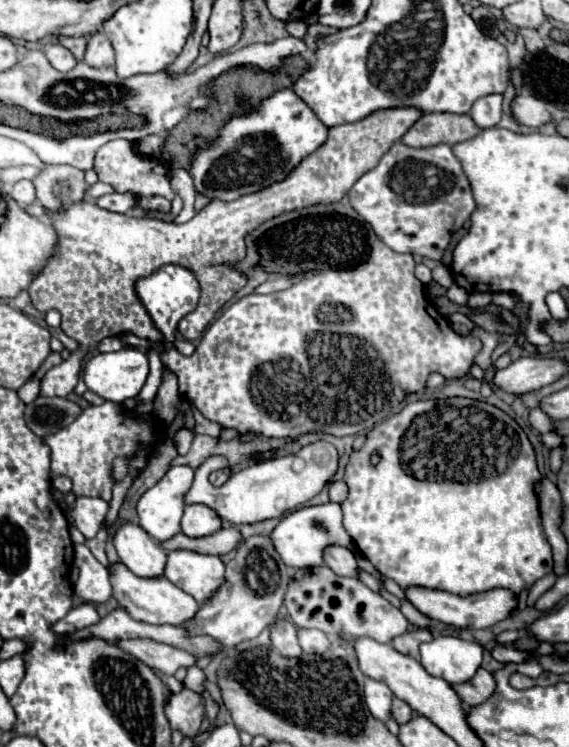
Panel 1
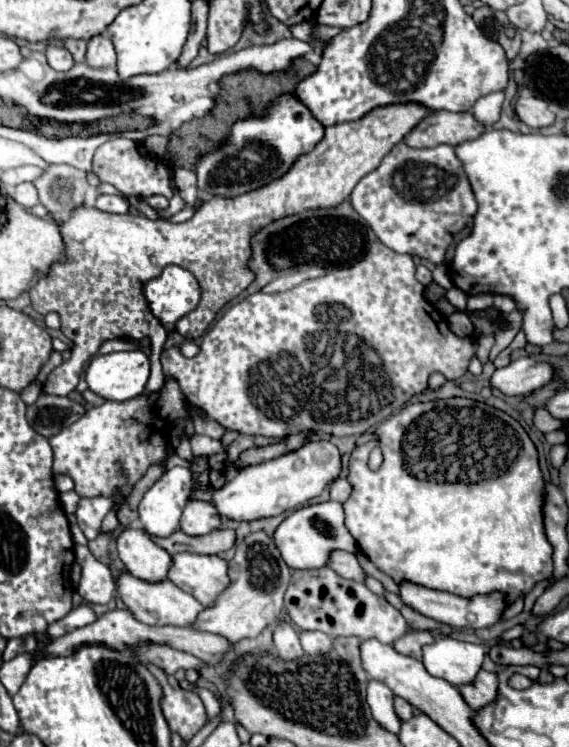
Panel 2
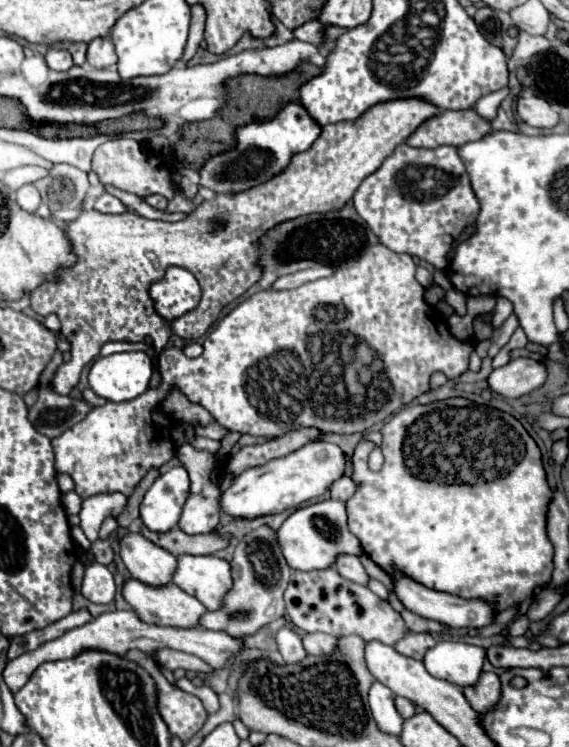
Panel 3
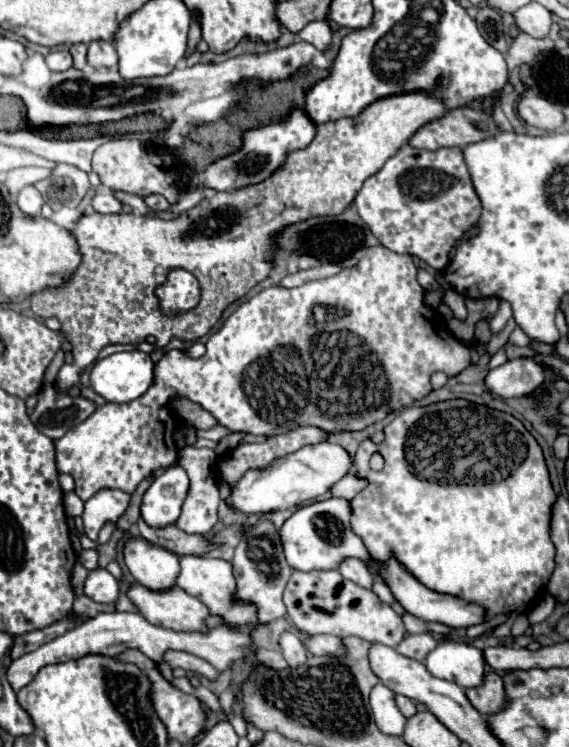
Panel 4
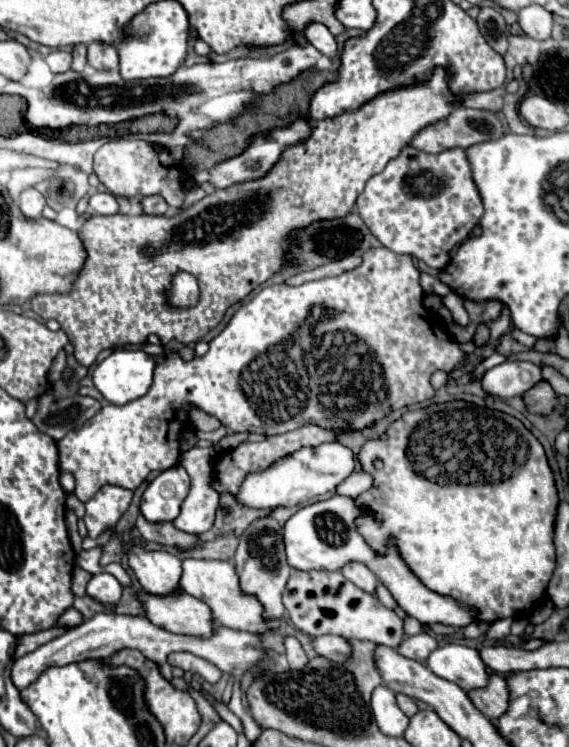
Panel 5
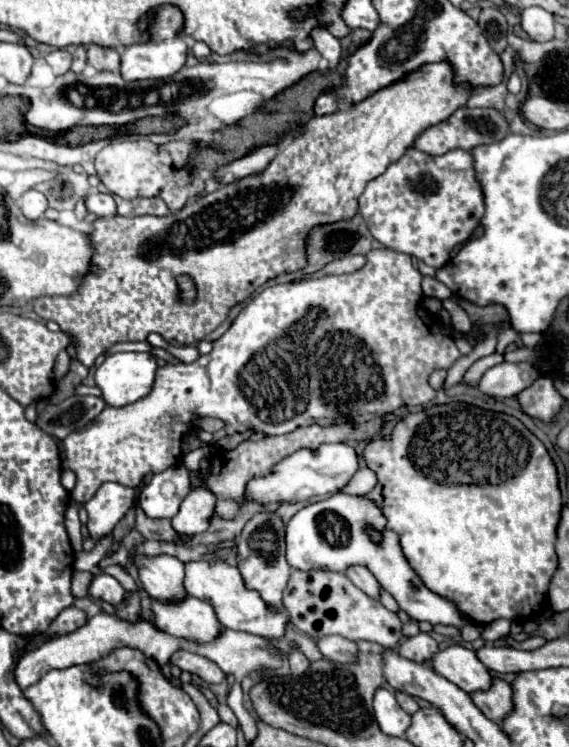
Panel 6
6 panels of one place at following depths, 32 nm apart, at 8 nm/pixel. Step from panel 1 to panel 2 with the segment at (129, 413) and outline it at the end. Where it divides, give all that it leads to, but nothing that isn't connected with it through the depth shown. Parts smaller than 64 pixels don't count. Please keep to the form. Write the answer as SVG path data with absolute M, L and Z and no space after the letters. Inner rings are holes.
M160 392L136 396L124 402L104 402L102 406L88 408L78 422L50 438L50 446L54 450L54 474L68 474L74 480L76 494L82 498L114 496L116 492L128 496L134 484L152 464L162 464L170 456L170 444L164 440L168 422L156 416L156 396L160 396Z

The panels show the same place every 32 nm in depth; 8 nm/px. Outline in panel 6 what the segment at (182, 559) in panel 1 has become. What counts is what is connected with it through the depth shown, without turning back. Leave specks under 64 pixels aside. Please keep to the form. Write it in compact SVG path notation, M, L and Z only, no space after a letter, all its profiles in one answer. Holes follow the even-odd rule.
M188 562L186 566L186 578L184 578L184 588L190 596L206 600L214 606L218 620L238 632L248 632L256 634L262 638L272 638L272 640L282 640L286 636L286 628L290 626L290 616L286 608L268 608L264 600L260 600L260 592L252 592L250 588L244 588L244 580L238 572L236 566L228 562Z

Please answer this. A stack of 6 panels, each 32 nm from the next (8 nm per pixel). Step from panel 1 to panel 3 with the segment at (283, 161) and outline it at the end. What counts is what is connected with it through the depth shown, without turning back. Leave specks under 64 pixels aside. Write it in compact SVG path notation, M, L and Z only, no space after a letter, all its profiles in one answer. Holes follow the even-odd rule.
M290 102L272 120L240 126L236 130L238 146L230 152L210 158L202 166L200 186L210 188L214 192L224 192L224 194L242 192L252 186L258 186L258 184L270 180L272 176L276 176L278 172L282 172L288 166L292 154L308 150L312 146L312 142L318 138L318 134L320 134L320 126L310 118L306 108Z

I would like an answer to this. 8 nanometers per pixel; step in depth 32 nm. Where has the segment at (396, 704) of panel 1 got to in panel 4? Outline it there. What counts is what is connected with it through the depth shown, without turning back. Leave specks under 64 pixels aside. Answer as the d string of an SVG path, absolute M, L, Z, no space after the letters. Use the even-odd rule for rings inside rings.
M396 696L396 704L398 704L400 712L402 712L406 718L410 718L410 716L416 714L416 704L414 704L412 700L408 700L406 696Z

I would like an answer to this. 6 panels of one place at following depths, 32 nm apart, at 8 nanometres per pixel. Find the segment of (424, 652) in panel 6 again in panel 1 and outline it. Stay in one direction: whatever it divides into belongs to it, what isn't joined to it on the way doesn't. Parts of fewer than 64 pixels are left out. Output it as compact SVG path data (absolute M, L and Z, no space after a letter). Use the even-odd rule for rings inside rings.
M416 628L416 630L410 630L410 632L394 638L394 640L392 640L392 646L394 646L400 654L408 654L408 656L412 656L412 658L418 660L418 658L420 658L420 644L422 644L422 642L428 642L428 640L432 640L430 630L420 630L420 628Z

